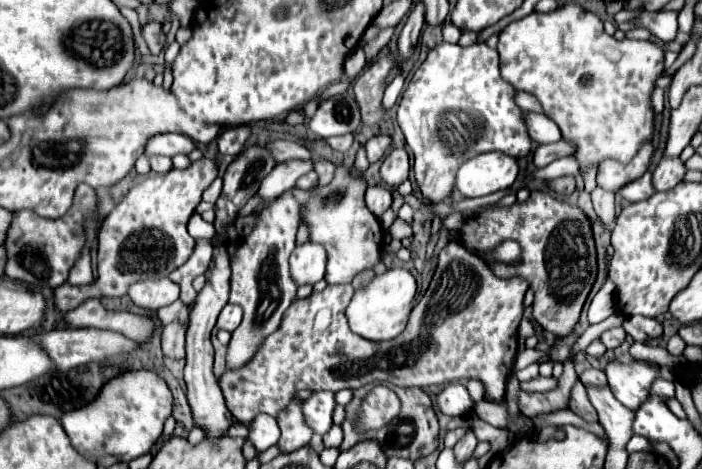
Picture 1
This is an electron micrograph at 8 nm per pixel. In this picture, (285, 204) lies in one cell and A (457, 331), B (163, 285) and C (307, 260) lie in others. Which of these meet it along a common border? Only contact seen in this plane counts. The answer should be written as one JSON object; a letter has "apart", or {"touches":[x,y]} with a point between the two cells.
{"A":{"touches":[263,339]},"B":"apart","C":{"touches":[289,268]}}

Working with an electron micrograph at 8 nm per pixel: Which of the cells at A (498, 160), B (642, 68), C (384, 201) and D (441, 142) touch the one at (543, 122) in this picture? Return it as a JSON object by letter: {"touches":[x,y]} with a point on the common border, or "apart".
{"A":"apart","B":{"touches":[554,123]},"C":"apart","D":{"touches":[525,127]}}

